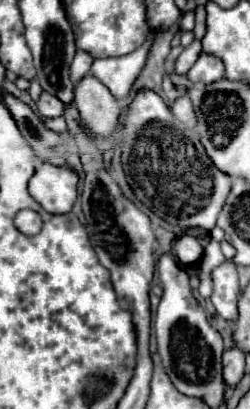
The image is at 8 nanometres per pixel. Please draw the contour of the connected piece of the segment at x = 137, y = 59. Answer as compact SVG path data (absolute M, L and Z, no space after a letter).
M160 27L150 31L150 35L146 37L146 41L142 43L142 47L138 47L136 51L122 55L122 57L106 57L106 59L96 59L92 63L92 75L98 77L116 99L124 99L128 97L134 81L138 79L138 75L142 73L144 65L146 65L146 57L148 51L156 39L156 35L160 33Z

